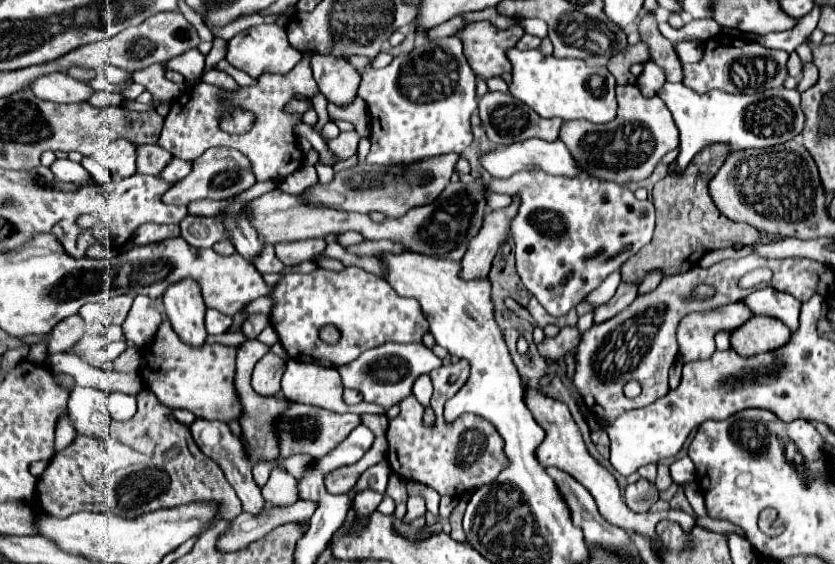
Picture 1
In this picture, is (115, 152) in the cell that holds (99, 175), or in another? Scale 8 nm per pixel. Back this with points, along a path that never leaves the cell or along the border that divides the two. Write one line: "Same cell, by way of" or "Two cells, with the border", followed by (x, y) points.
Two cells, with the border (89, 156), (89, 158), (95, 159), (102, 167), (104, 167), (104, 169), (107, 169), (110, 172), (111, 180)

